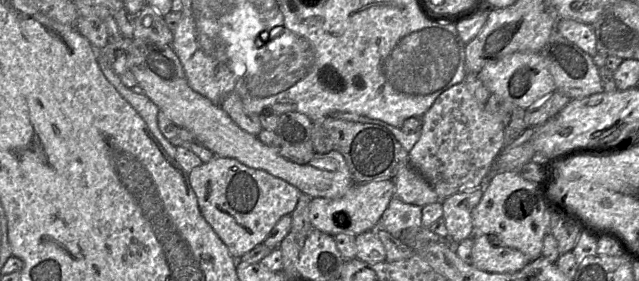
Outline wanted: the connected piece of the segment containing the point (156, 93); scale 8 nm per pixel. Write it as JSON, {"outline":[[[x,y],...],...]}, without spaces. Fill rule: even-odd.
{"outline":[[[138,38],[131,40],[127,67],[136,78],[140,91],[174,123],[189,130],[197,142],[216,157],[232,158],[247,167],[263,170],[296,187],[311,199],[340,198],[354,185],[346,161],[339,152],[295,158],[280,147],[264,145],[256,136],[241,130],[219,105],[191,89],[183,66],[170,45],[158,45]]]}

